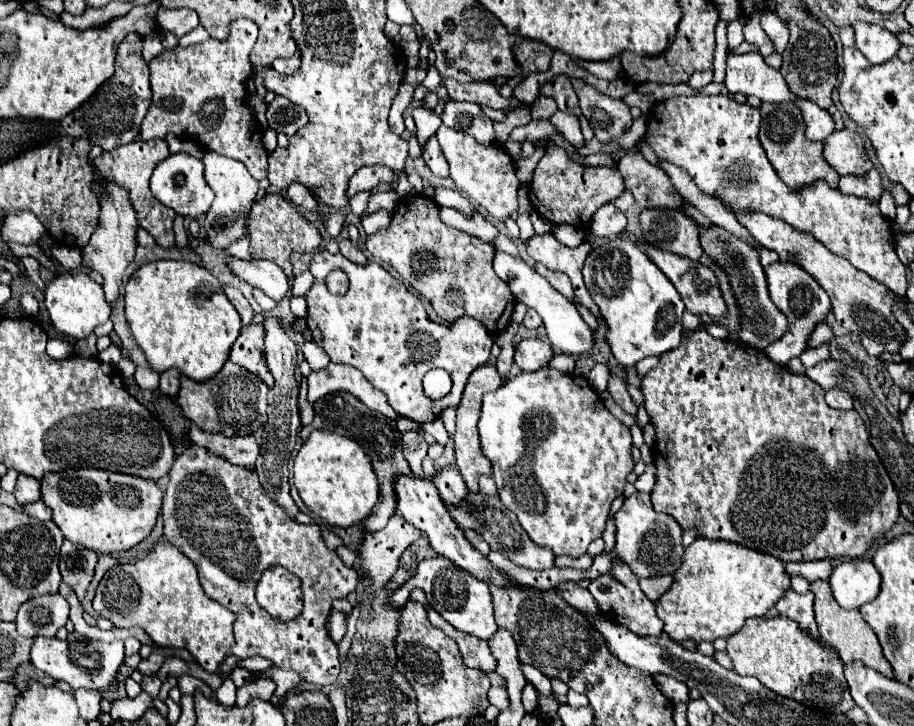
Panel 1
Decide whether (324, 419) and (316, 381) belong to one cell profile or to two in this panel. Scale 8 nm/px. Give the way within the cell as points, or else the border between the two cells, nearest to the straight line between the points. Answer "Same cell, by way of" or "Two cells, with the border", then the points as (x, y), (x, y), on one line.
Two cells, with the border (313, 405), (317, 400), (331, 392), (349, 392), (349, 394), (353, 394), (353, 396), (356, 396), (365, 404), (370, 411), (379, 413)

